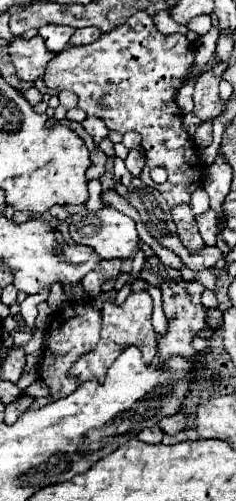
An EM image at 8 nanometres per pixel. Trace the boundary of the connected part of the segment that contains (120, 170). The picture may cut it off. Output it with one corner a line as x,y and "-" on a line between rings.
115,157
115,167
113,167
113,173
115,173
115,179
119,181
119,183
123,183
125,187
131,183
131,179
133,179
133,175
127,171
127,167
125,167
125,161
123,159
119,159
119,157

